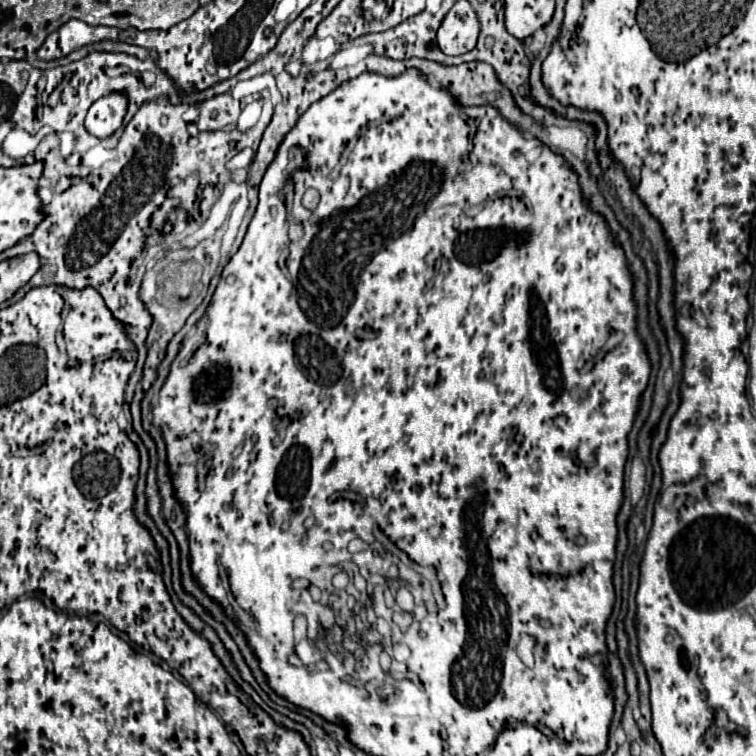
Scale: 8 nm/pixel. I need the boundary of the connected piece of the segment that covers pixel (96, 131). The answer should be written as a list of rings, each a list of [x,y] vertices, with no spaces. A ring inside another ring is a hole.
[[[112,93],[108,97],[94,101],[86,115],[86,129],[100,139],[110,137],[122,125],[126,105],[128,101],[120,93]]]

